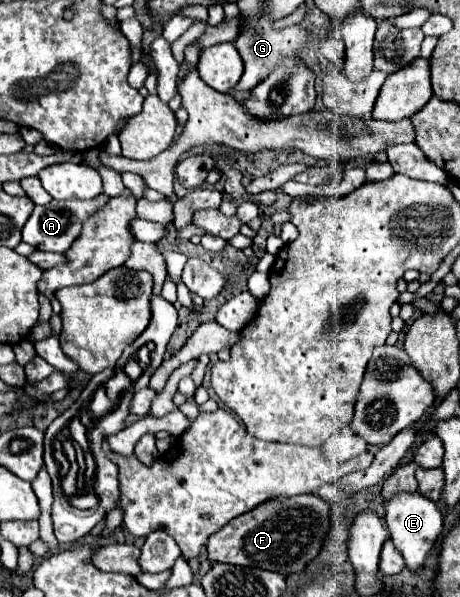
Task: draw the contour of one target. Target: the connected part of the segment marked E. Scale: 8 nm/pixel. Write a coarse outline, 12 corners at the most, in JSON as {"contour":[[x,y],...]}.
{"contour":[[414,492],[386,504],[394,546],[416,574],[442,534],[442,512]]}

